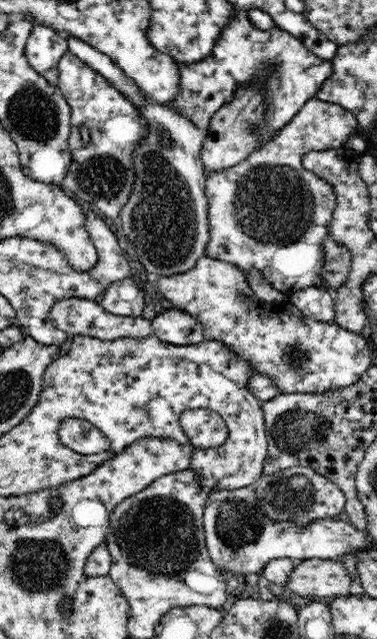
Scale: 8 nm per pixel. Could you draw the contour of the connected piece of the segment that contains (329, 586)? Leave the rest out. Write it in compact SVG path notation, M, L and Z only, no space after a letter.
M314 558L304 560L293 569L284 589L288 594L293 592L301 596L303 602L314 596L345 598L354 580L339 560Z

